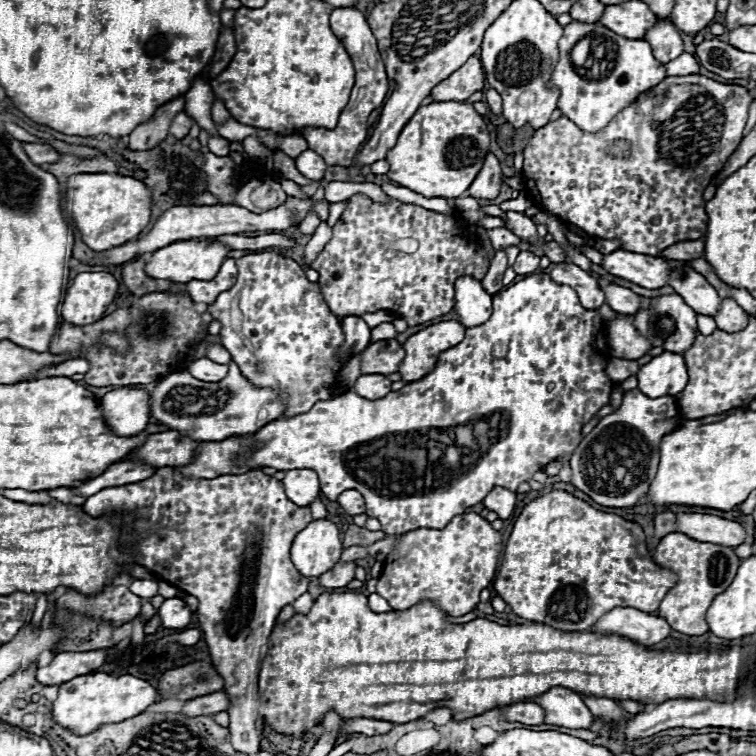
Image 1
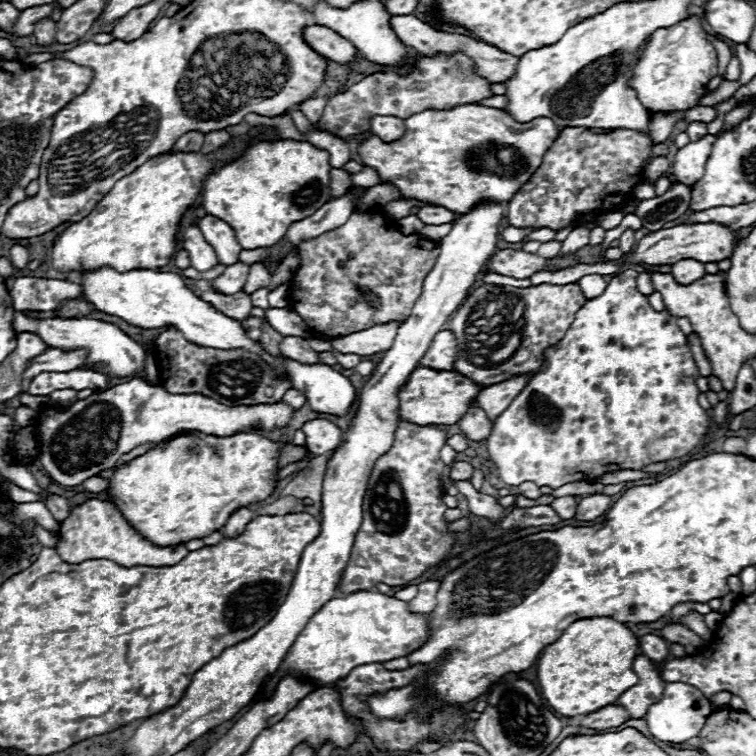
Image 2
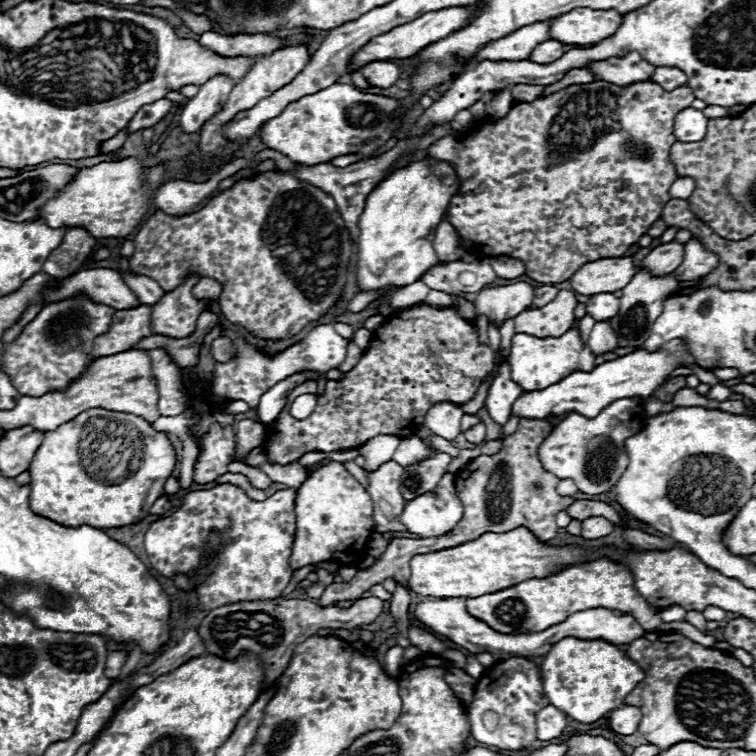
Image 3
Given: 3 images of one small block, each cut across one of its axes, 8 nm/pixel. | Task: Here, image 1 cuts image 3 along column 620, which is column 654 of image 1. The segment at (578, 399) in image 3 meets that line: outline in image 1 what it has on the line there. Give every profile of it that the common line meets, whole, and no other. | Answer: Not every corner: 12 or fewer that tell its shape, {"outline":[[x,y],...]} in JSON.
{"outline":[[662,352],[638,370],[648,398],[676,396],[688,384],[682,354]]}

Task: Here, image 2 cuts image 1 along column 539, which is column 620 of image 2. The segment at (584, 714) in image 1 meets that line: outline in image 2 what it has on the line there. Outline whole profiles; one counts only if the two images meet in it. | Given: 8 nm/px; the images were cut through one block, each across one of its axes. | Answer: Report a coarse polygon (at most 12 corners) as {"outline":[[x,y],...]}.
{"outline":[[646,656],[632,670],[638,684],[616,700],[642,718],[662,698],[666,682]]}

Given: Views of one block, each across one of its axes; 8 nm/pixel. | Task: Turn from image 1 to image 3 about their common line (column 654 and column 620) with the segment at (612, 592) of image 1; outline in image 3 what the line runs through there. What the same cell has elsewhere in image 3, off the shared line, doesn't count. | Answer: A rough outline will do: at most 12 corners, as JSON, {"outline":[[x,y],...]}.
{"outline":[[610,558],[466,600],[496,632],[540,632],[582,608],[632,614],[644,630],[666,624]]}

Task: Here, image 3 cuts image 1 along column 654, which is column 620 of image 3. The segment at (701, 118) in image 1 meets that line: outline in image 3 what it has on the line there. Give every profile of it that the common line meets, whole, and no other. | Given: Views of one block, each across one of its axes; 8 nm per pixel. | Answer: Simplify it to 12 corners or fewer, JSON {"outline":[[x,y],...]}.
{"outline":[[572,84],[426,148],[466,250],[560,284],[670,200],[684,84]]}

